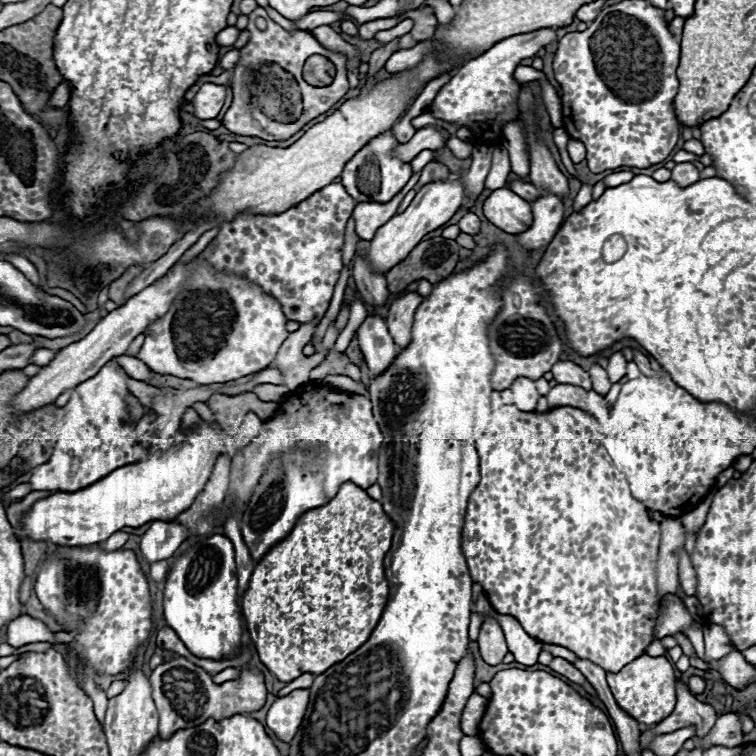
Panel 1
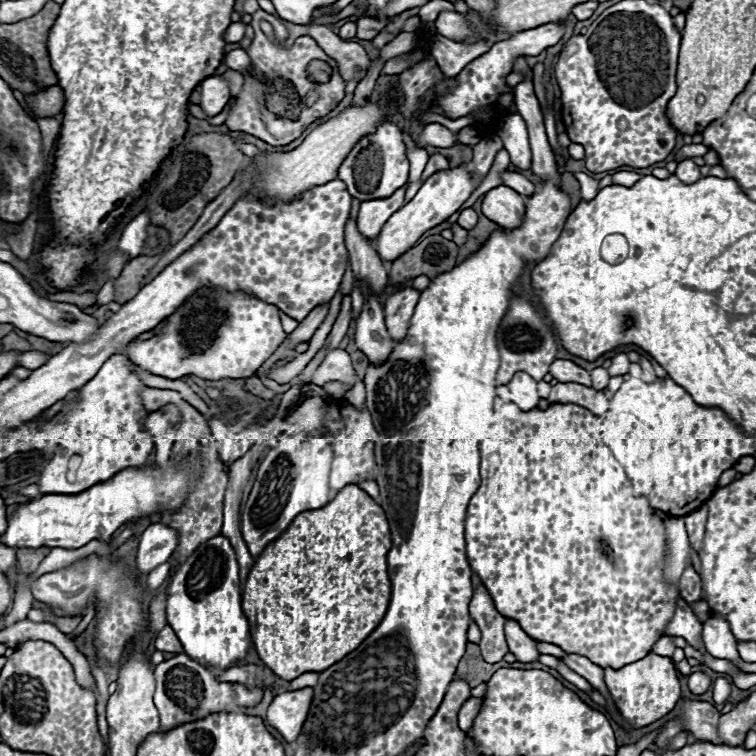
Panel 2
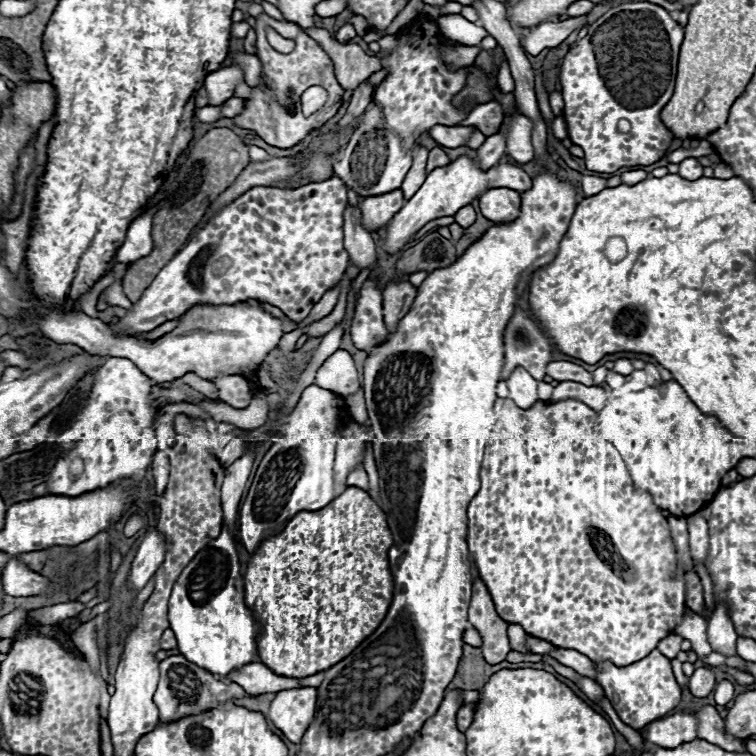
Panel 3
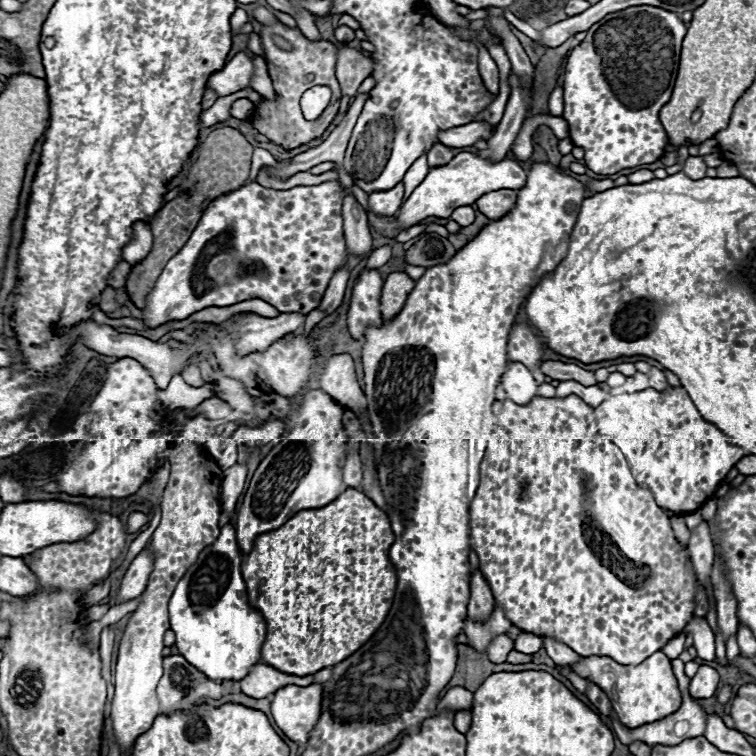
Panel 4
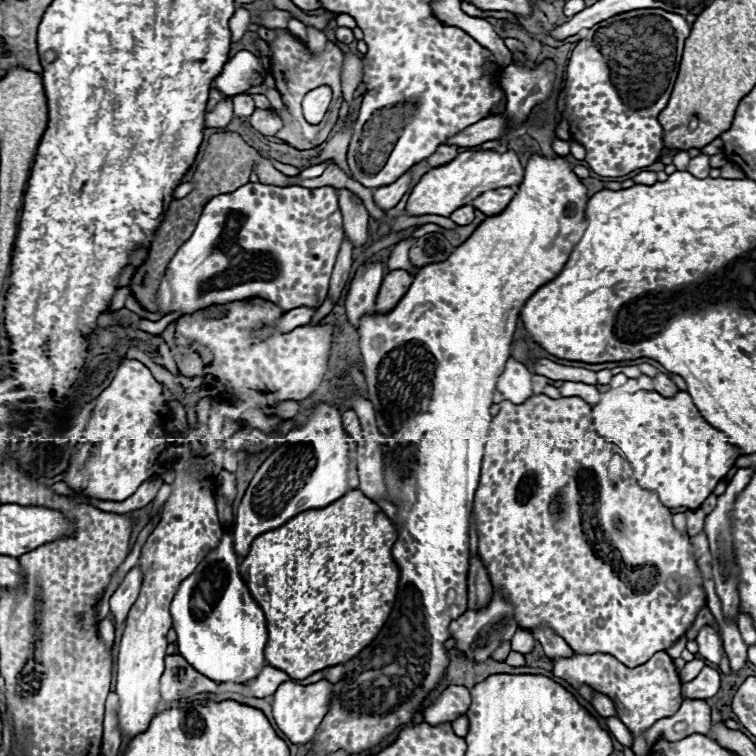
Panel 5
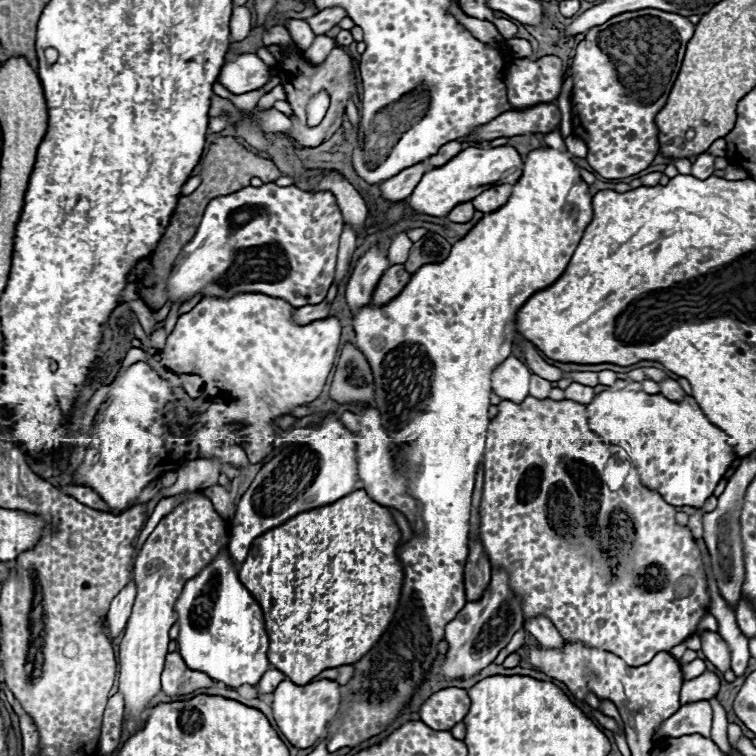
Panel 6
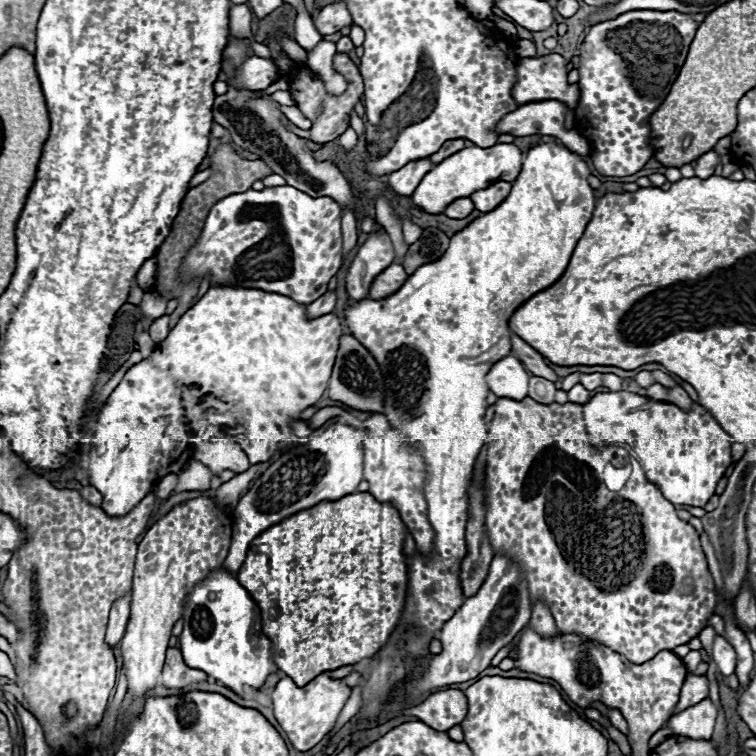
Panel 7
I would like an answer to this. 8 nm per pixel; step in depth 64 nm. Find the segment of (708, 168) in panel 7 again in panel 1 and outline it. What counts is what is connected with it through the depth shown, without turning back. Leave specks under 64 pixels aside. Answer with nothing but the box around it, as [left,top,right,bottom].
[672,162,698,188]

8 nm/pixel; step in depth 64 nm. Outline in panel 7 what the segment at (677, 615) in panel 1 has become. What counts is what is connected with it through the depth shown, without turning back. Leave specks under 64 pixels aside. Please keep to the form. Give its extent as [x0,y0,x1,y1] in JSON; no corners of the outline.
[710,636,736,676]

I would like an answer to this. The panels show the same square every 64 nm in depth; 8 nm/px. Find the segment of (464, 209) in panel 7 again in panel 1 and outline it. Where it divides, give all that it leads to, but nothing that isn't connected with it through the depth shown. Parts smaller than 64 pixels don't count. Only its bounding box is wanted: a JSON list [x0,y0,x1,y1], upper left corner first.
[458,212,480,236]

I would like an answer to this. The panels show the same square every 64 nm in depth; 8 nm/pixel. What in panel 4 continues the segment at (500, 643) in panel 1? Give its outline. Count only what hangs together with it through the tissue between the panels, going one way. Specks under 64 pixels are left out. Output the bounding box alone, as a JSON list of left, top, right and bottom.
[468,570,514,664]

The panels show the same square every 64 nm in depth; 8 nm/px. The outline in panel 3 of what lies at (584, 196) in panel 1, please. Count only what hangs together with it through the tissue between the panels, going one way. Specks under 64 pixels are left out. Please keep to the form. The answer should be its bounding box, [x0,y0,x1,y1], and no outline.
[582,176,606,198]

